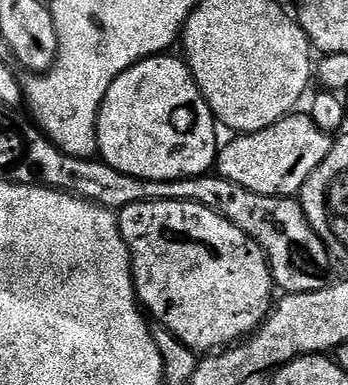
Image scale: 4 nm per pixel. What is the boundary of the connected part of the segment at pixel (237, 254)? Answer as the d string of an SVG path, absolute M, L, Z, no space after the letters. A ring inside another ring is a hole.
M147 201L146 203L134 203L130 207L119 210L120 230L128 244L128 250L132 256L132 281L136 284L136 295L139 304L150 314L151 320L162 328L168 329L186 347L190 347L198 355L208 355L213 351L223 350L231 347L246 337L252 336L268 318L268 314L274 308L274 282L272 280L272 270L268 267L268 258L260 249L260 244L246 236L238 226L232 221L227 221L220 213L215 213L213 209L207 209L205 205L190 203L189 201Z

